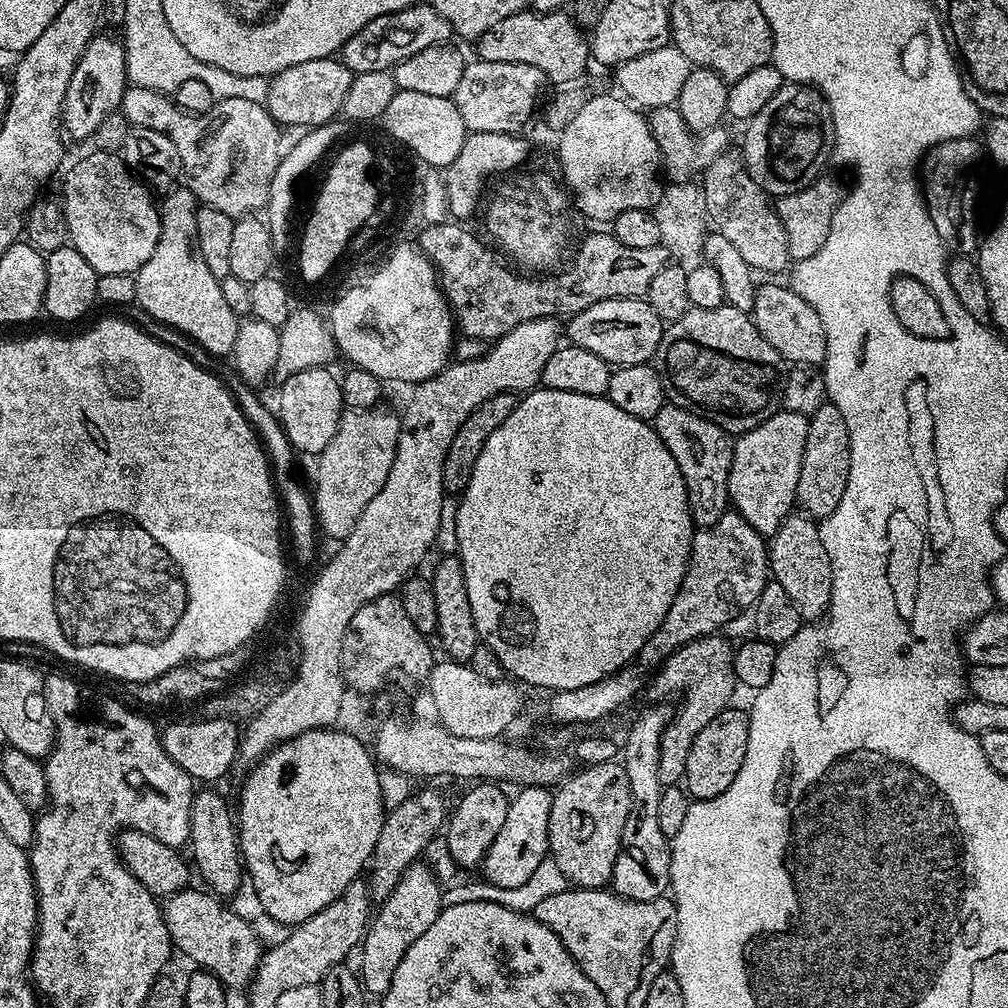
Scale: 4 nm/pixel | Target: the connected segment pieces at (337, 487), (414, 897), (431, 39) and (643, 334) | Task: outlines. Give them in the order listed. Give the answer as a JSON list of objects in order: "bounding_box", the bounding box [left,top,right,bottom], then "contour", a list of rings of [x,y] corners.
[{"bounding_box":[314,406,400,542],"contour":[[[377,406],[371,410],[345,410],[340,414],[338,430],[334,430],[334,438],[326,450],[322,450],[315,457],[316,488],[314,484],[314,503],[316,518],[320,531],[335,542],[342,542],[358,526],[358,518],[362,518],[362,510],[370,506],[374,494],[386,486],[386,478],[390,474],[390,466],[394,466],[394,454],[400,437],[400,416],[397,413],[387,412],[384,406]]]},{"bounding_box":[358,862,442,998],"contour":[[[414,862],[404,871],[402,878],[398,878],[398,886],[394,886],[394,890],[383,897],[381,904],[384,905],[381,908],[379,905],[378,911],[371,917],[358,952],[358,975],[365,993],[379,998],[386,990],[390,990],[390,982],[394,982],[394,970],[398,970],[402,954],[406,954],[406,950],[410,950],[410,946],[414,946],[417,938],[430,927],[430,922],[438,918],[442,907],[440,889],[442,884],[429,865]]]},{"bounding_box":[342,2,453,74],"contour":[[[417,2],[400,12],[387,12],[385,16],[366,22],[366,26],[362,26],[354,38],[344,43],[342,59],[353,74],[370,70],[387,72],[395,68],[398,62],[426,50],[426,46],[449,43],[453,36],[450,22],[446,22],[446,18],[442,18],[442,14],[438,14],[431,3]]]},{"bounding_box":[567,298,665,366],"contour":[[[618,298],[594,302],[594,306],[586,306],[586,310],[571,317],[567,324],[567,343],[573,348],[598,354],[598,358],[605,360],[609,366],[649,363],[655,357],[665,330],[658,314],[654,314],[654,310],[644,298]]]}]

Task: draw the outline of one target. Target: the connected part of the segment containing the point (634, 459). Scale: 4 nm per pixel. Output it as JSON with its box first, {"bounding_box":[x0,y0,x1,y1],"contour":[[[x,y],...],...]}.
{"bounding_box":[455,386,694,694],"contour":[[[543,386],[529,391],[517,403],[510,418],[506,418],[506,422],[502,422],[502,426],[498,426],[498,430],[494,430],[494,434],[490,434],[490,438],[486,438],[486,446],[482,446],[482,454],[478,454],[478,462],[474,462],[474,474],[470,474],[470,482],[459,500],[460,505],[456,508],[457,549],[455,548],[455,551],[460,557],[462,574],[466,578],[466,595],[470,597],[470,614],[474,614],[474,626],[480,635],[481,645],[491,650],[504,667],[505,673],[521,685],[524,683],[533,684],[536,688],[549,688],[549,693],[555,694],[566,690],[578,690],[582,686],[590,686],[594,682],[605,680],[608,676],[615,676],[622,668],[627,668],[639,657],[642,646],[646,646],[650,634],[654,634],[654,630],[658,630],[658,626],[662,626],[662,618],[666,618],[666,610],[670,610],[670,602],[674,602],[674,594],[678,594],[678,586],[682,586],[682,578],[688,569],[688,559],[692,553],[694,525],[692,512],[688,508],[686,482],[682,478],[682,470],[678,470],[678,462],[674,462],[670,450],[666,450],[662,438],[658,438],[655,427],[649,421],[634,418],[634,414],[626,414],[626,410],[618,410],[618,406],[614,406],[604,396],[570,394],[566,390],[550,390]]]}

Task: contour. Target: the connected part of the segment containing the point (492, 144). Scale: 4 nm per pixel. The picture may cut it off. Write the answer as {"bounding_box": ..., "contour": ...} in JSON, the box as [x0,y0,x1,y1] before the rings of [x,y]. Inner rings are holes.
{"bounding_box":[443,132,530,222],"contour":[[[468,132],[462,142],[462,150],[458,150],[458,158],[443,169],[447,215],[456,222],[468,222],[480,204],[480,195],[491,176],[499,172],[508,172],[516,168],[530,153],[530,144],[523,135],[515,132]]]}

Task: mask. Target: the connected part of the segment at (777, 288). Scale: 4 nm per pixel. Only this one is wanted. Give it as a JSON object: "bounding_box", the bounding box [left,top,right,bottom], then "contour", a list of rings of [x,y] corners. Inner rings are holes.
{"bounding_box":[750,283,826,366],"contour":[[[761,283],[756,289],[750,315],[756,321],[762,338],[766,338],[766,342],[778,350],[781,361],[792,366],[823,365],[826,358],[826,330],[822,330],[822,318],[818,318],[814,306],[793,292],[791,287]]]}

